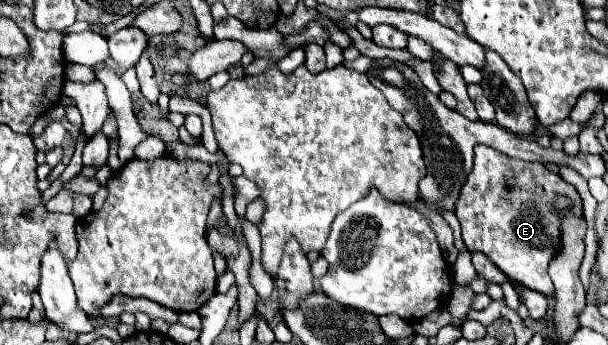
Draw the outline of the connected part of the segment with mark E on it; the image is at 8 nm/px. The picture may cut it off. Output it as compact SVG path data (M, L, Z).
M475 146L473 170L467 176L465 186L461 188L459 202L457 202L459 208L455 206L455 216L459 218L461 234L463 234L463 242L467 250L487 254L499 270L503 270L511 280L527 286L529 290L535 290L541 294L553 294L553 284L547 274L547 266L561 246L561 238L559 238L561 218L553 212L555 196L571 198L575 202L575 212L581 210L583 202L577 190L571 184L567 184L559 174L551 174L543 164L507 158L489 146Z

